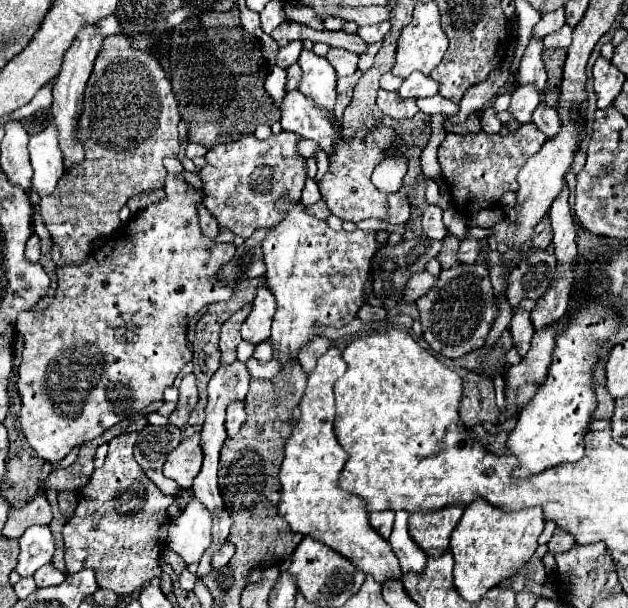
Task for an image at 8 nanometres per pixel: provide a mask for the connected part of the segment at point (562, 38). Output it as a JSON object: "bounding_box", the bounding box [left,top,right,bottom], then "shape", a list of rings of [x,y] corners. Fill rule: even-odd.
{"bounding_box":[543,23,573,49],"shape":[[[565,23],[559,31],[547,35],[547,37],[543,39],[543,45],[545,45],[545,47],[563,47],[563,49],[567,49],[567,47],[571,45],[571,33],[573,33],[573,27],[569,27],[569,25]]]}

